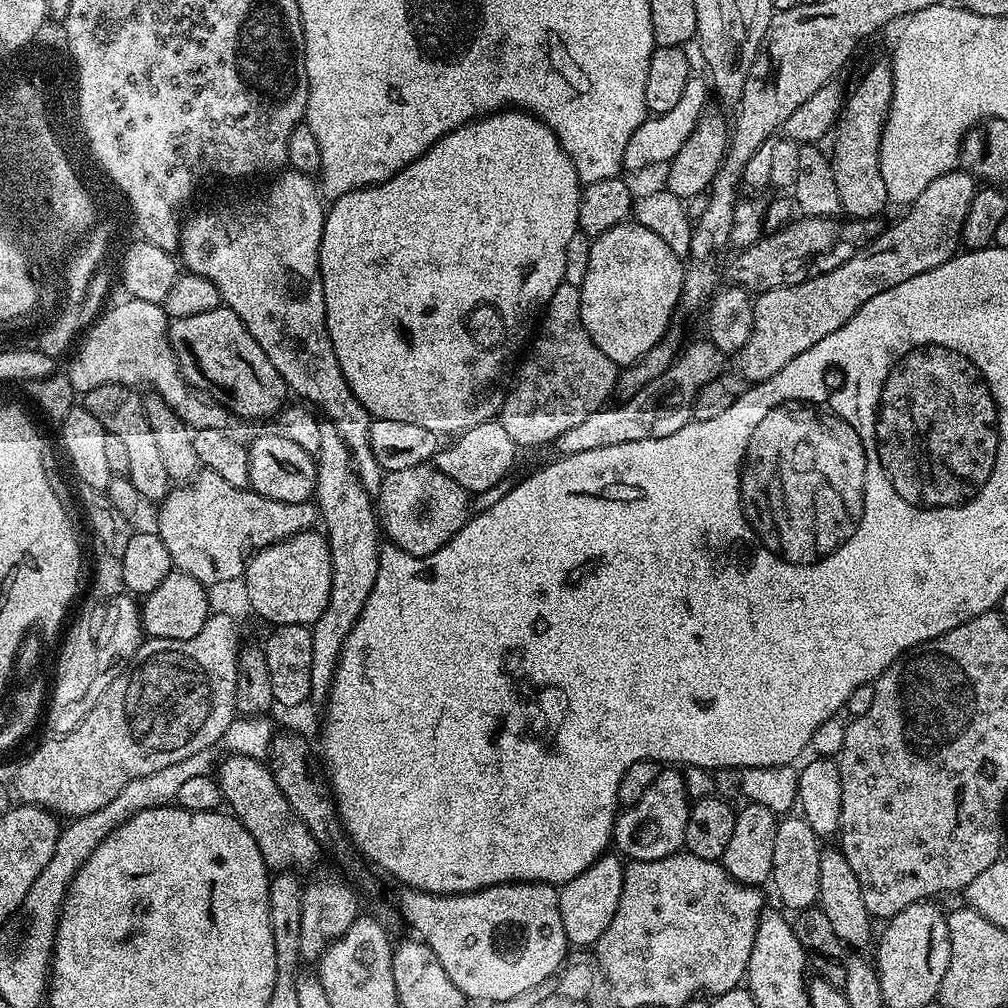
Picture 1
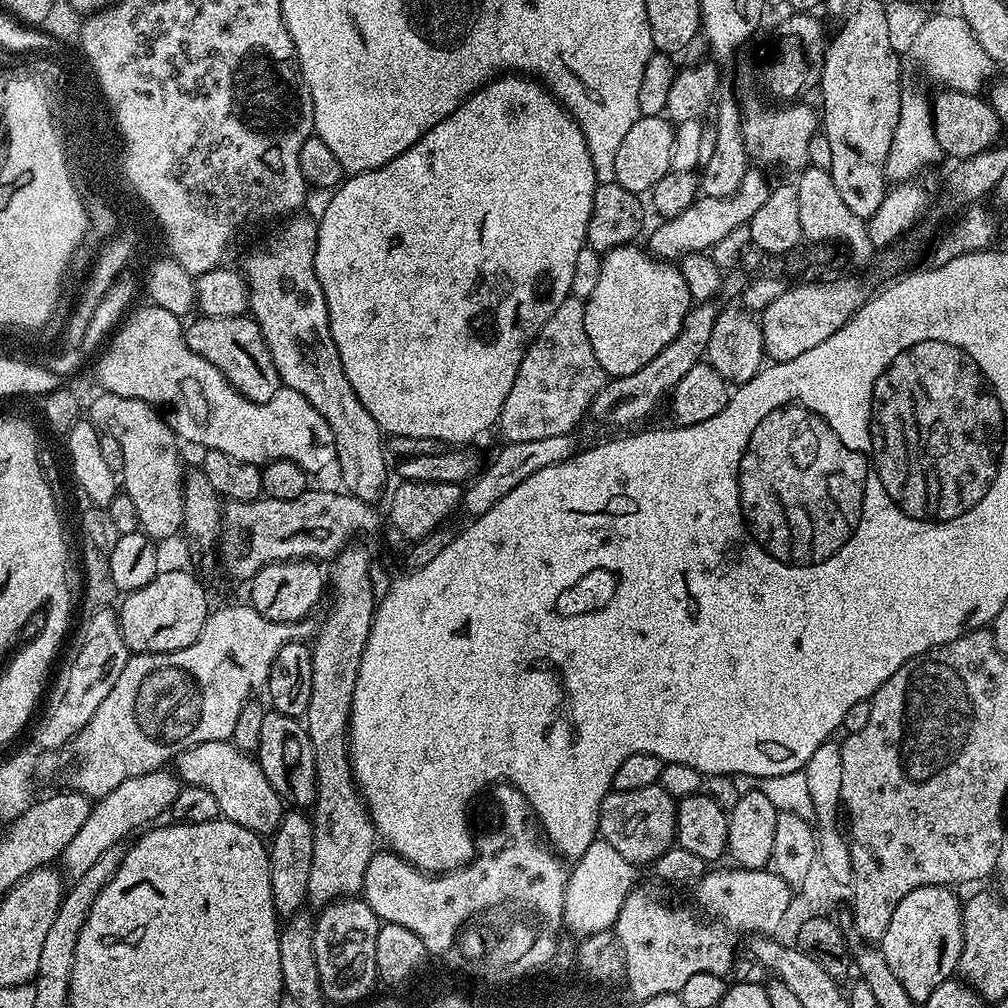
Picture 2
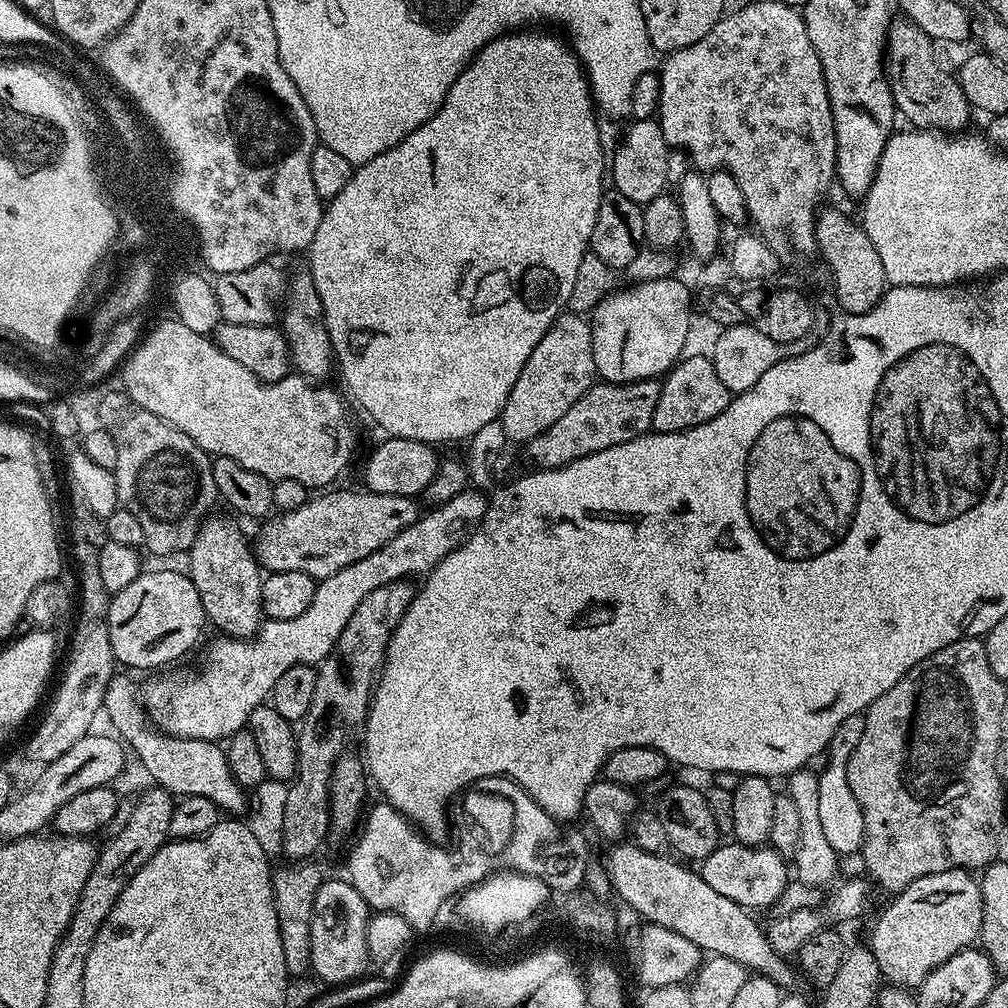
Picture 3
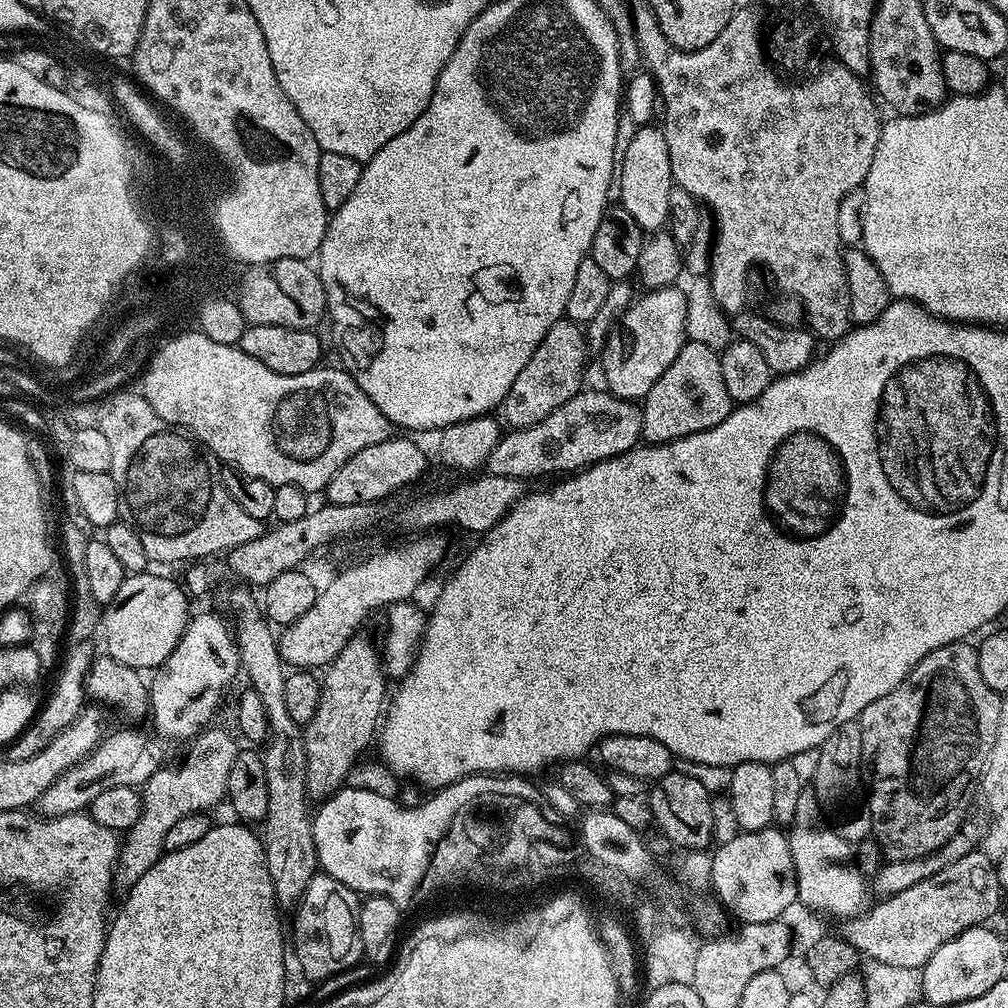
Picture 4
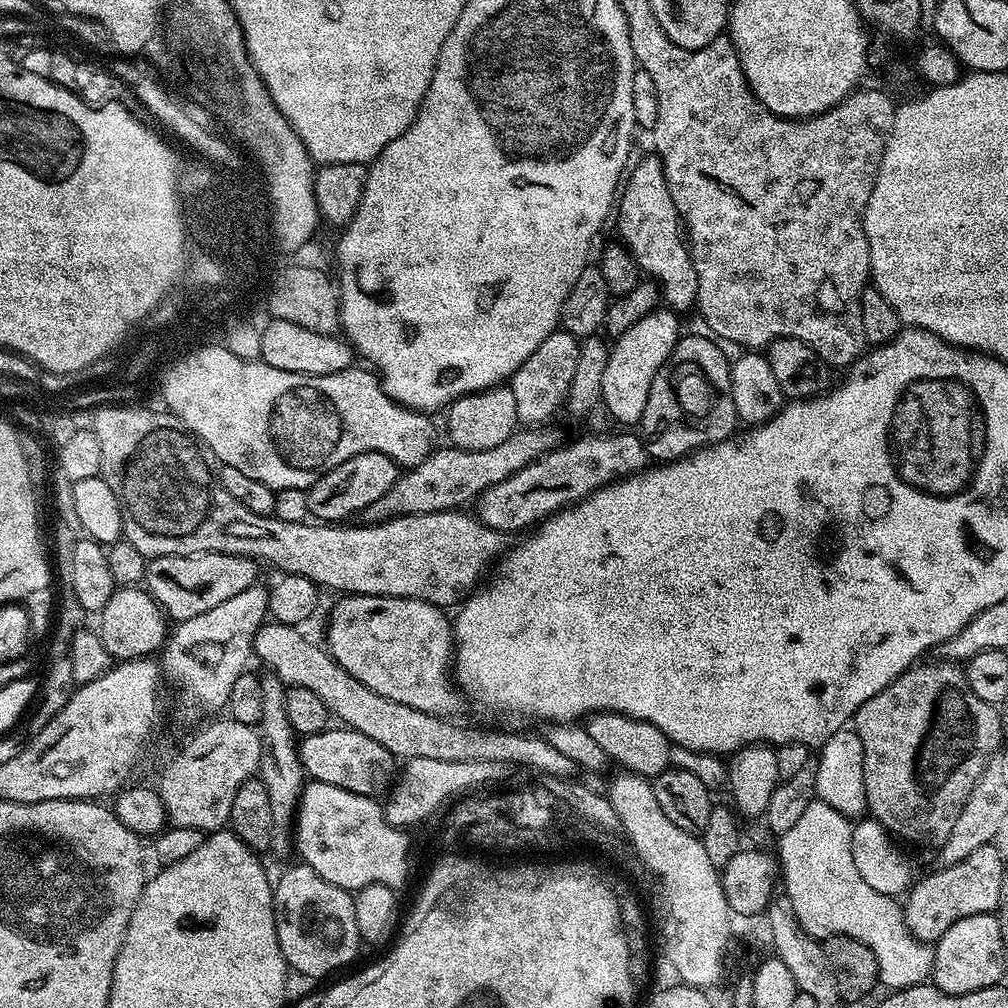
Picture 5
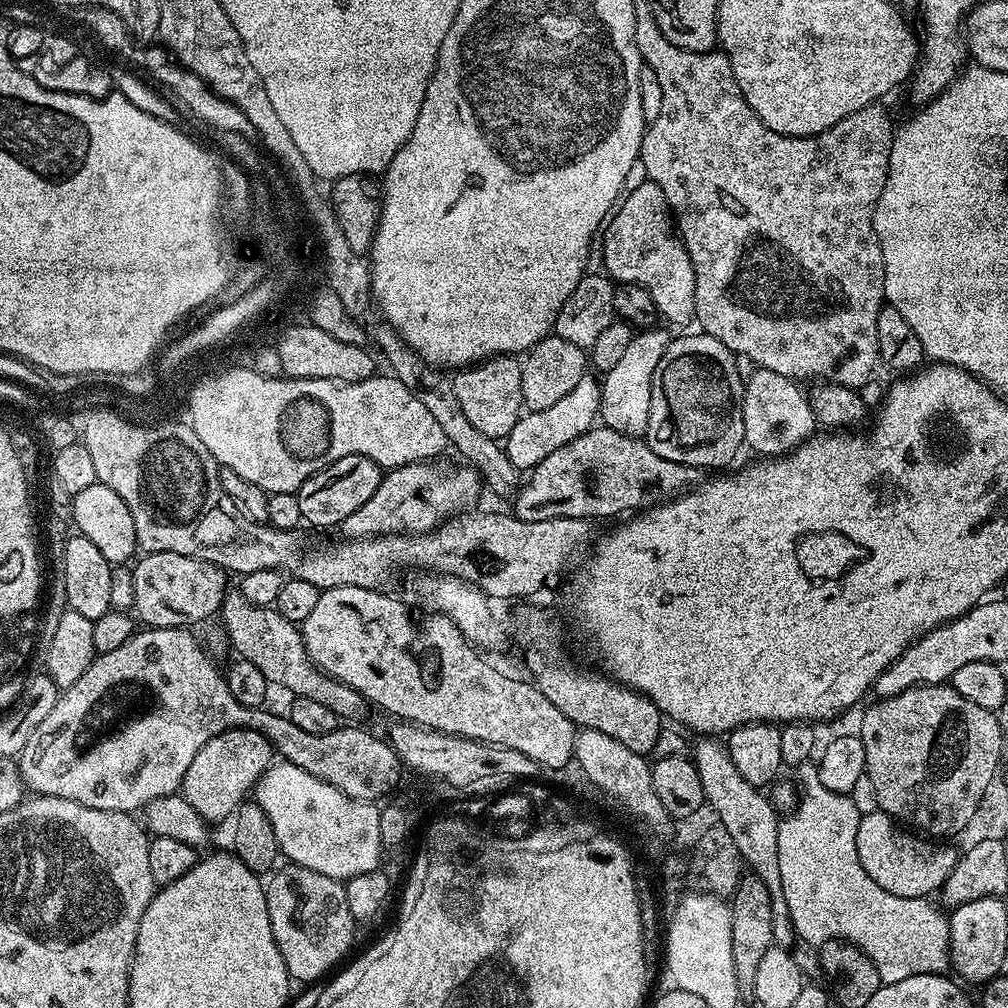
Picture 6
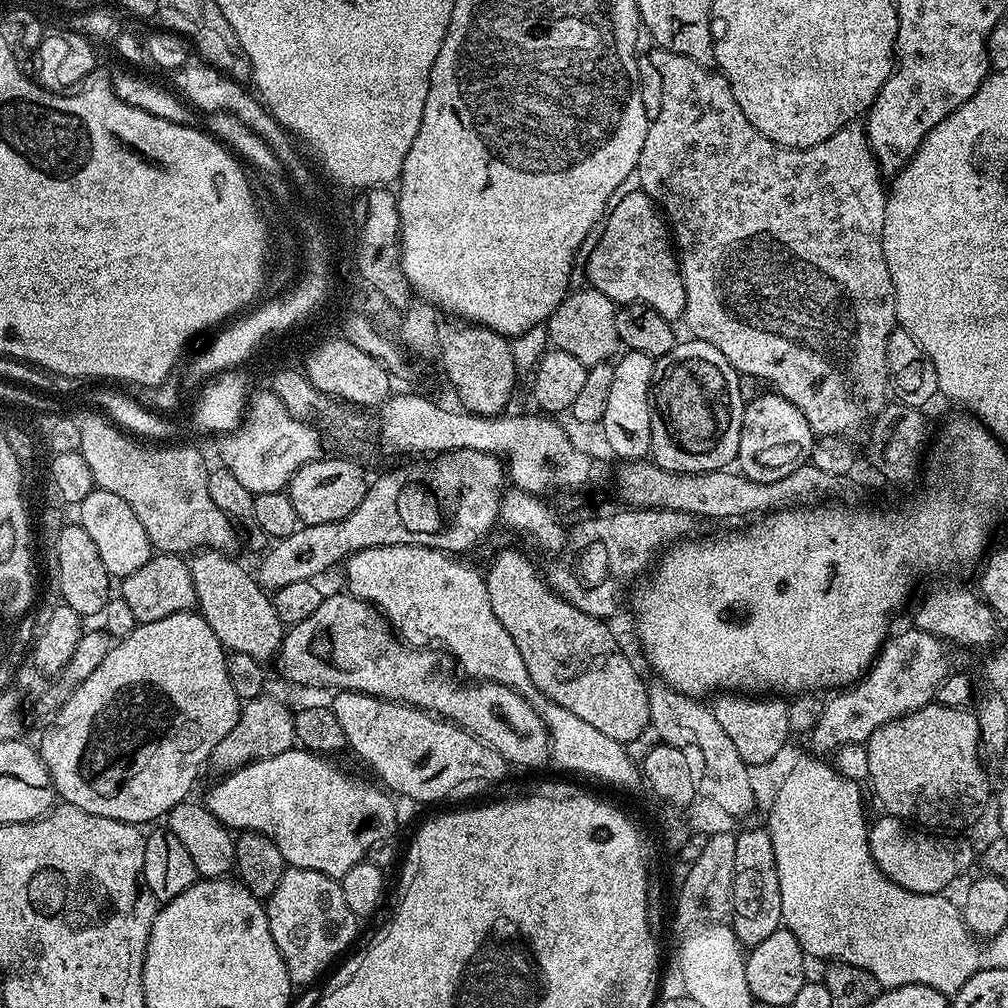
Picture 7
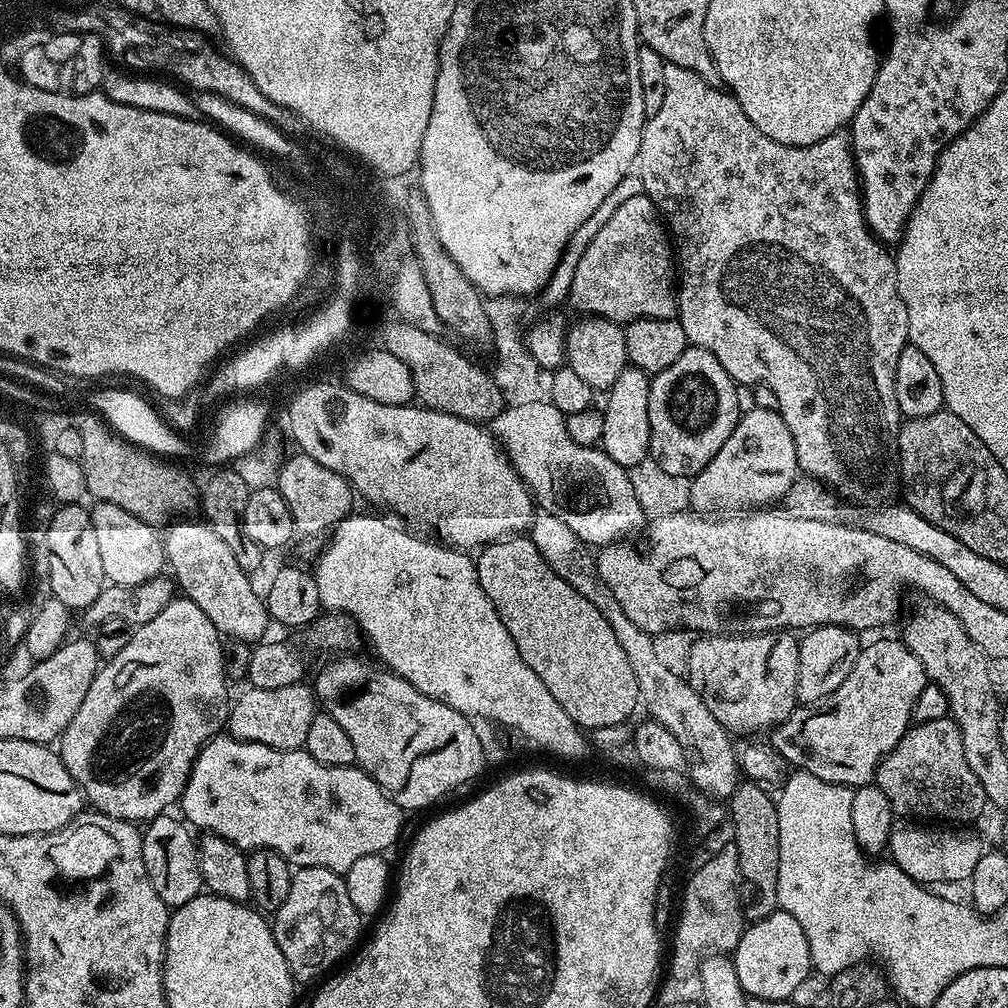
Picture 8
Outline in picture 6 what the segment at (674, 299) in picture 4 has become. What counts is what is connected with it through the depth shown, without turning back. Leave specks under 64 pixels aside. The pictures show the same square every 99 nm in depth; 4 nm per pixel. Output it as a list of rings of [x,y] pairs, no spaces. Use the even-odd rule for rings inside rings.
[[[660,326],[637,331],[618,364],[609,372],[603,373],[599,413],[603,427],[637,438],[647,433],[654,370],[658,370],[658,362],[662,362],[662,354],[666,354],[669,339],[669,333],[664,333]]]

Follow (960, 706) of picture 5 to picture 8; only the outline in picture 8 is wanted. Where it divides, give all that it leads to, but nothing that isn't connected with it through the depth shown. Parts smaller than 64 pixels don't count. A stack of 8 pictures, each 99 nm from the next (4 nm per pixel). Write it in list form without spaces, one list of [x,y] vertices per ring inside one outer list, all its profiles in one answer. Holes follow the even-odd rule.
[[[948,716],[921,724],[913,723],[907,734],[898,742],[898,746],[894,746],[894,750],[884,756],[884,761],[876,771],[874,783],[886,794],[895,815],[900,818],[919,818],[924,822],[947,822],[952,826],[968,826],[986,812],[982,782],[974,778],[974,770],[970,770],[966,754],[962,754],[962,734]]]

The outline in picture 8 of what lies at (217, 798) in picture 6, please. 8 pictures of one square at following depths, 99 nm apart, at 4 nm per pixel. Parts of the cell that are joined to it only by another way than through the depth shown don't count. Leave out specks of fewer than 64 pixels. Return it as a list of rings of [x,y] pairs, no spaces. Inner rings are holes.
[[[307,683],[278,686],[277,688],[245,687],[240,697],[235,697],[228,713],[227,735],[245,744],[261,744],[278,749],[279,752],[294,752],[303,749],[310,722],[316,717],[318,700]]]

